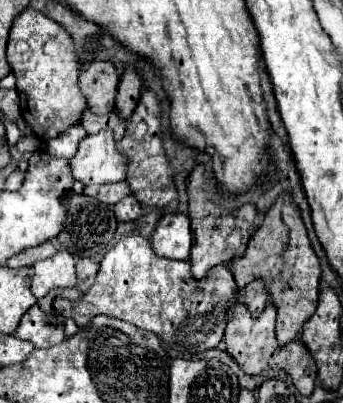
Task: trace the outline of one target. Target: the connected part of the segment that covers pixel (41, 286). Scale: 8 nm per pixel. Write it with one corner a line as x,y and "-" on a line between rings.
59,250
55,256
35,262
35,276
31,280
31,292
35,298
43,298
57,286
75,286
75,260
67,250

